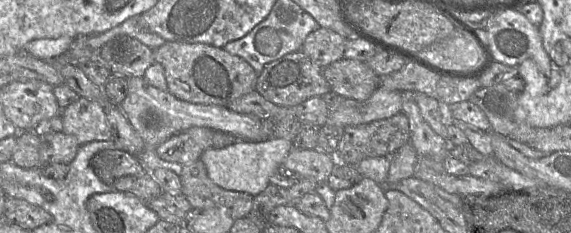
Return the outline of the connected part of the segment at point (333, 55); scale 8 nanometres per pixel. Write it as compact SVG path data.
M320 27L305 39L301 51L318 66L326 67L344 58L347 39L337 32Z

